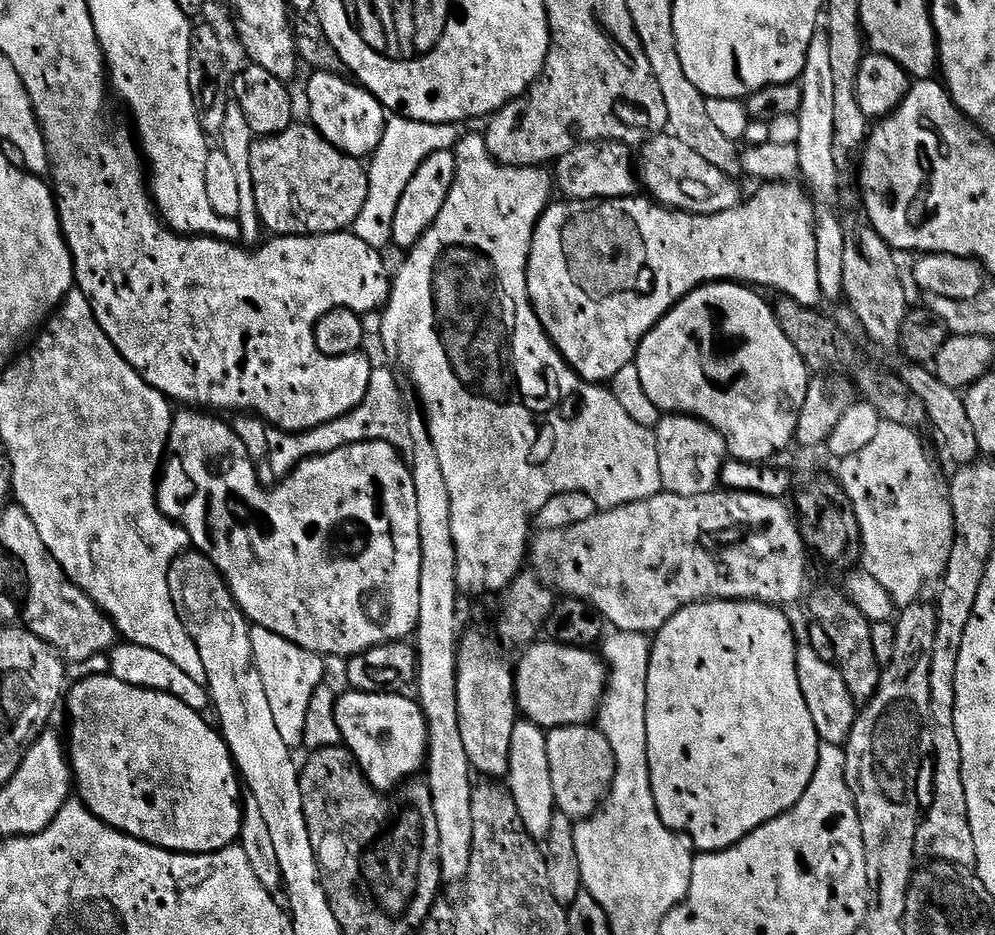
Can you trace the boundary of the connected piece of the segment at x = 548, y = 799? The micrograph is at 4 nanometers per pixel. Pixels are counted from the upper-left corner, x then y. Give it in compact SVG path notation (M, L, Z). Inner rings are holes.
M523 718L517 719L514 735L510 738L510 766L506 777L506 787L511 792L522 814L526 830L537 842L547 841L556 822L556 799L554 782L550 778L550 753L546 750L548 734L545 729Z

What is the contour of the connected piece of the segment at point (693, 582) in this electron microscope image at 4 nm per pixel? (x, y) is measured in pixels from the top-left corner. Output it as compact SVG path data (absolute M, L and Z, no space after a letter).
M717 490L701 496L679 496L661 491L659 496L651 496L649 500L639 500L621 508L609 508L597 511L595 516L586 518L586 522L578 522L565 528L546 528L536 533L530 540L530 568L539 580L544 581L549 588L568 598L584 600L593 604L601 616L613 629L622 632L643 632L655 634L678 610L691 604L703 604L705 600L757 600L763 604L789 606L796 604L809 591L808 588L808 556L810 549L804 542L804 534L800 530L793 509L784 505L783 499L775 500L769 496L759 496L749 492L729 492Z

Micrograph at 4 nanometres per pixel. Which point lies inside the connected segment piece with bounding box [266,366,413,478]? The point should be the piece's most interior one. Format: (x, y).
(382, 416)

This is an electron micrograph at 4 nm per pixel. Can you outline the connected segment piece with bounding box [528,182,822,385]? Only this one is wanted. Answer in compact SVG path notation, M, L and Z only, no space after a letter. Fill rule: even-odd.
M764 182L759 185L760 188L756 192L756 197L753 200L745 199L738 208L731 208L726 210L722 214L710 214L709 216L695 216L689 212L678 212L675 208L666 208L662 204L653 202L651 199L637 198L636 196L624 196L620 200L569 200L567 198L561 199L561 204L557 202L549 203L544 212L540 216L540 221L536 223L536 229L534 230L534 238L532 239L532 245L530 246L530 258L528 259L528 293L532 299L532 305L536 311L536 317L538 322L542 322L544 327L544 333L552 339L552 345L560 352L560 357L572 367L573 370L584 380L587 380L590 384L603 385L604 380L609 382L615 381L618 370L622 370L622 366L633 363L636 358L636 352L640 348L641 342L644 340L645 334L652 329L652 327L665 316L665 314L672 309L684 296L689 296L695 288L701 288L704 284L715 284L717 282L735 282L745 286L755 286L757 289L765 290L764 288L777 288L780 291L781 297L798 302L802 306L807 308L816 308L821 303L822 297L820 294L820 287L818 286L818 250L816 249L816 205L812 203L812 197L799 183L796 182Z

